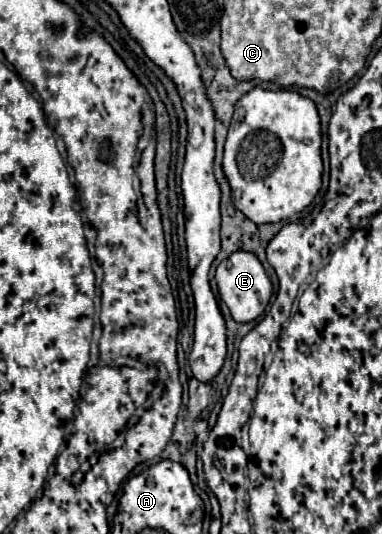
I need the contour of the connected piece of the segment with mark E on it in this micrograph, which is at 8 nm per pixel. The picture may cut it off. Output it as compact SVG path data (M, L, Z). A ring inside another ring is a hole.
M237 250L225 262L221 262L217 266L215 280L217 280L221 300L227 304L235 322L251 322L251 320L259 318L265 312L265 308L271 300L271 294L273 294L273 284L267 276L263 264L259 262L259 258L253 252L245 252L245 250Z

